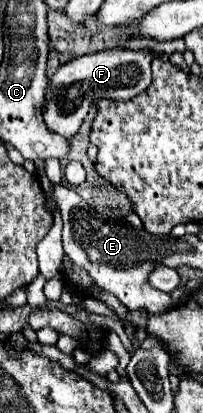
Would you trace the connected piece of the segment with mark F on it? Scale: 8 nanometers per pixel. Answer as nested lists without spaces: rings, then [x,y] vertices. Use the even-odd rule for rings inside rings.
[[[105,50],[95,54],[85,54],[79,58],[61,64],[57,74],[61,74],[61,84],[57,88],[49,88],[47,102],[43,106],[43,120],[51,132],[61,134],[65,138],[73,138],[83,118],[87,116],[93,100],[109,98],[109,100],[131,100],[137,94],[145,92],[151,78],[151,60],[153,54],[149,50]]]

